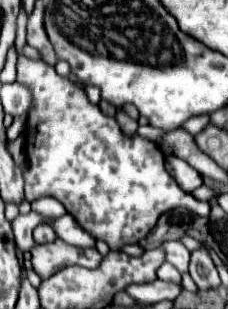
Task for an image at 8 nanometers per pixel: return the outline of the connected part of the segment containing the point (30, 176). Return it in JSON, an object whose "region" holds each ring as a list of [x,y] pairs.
{"region":[[[20,57],[16,81],[26,85],[34,95],[34,107],[30,109],[26,123],[28,171],[24,173],[24,191],[30,201],[44,195],[56,197],[84,231],[88,231],[94,239],[106,241],[112,251],[120,249],[122,245],[138,243],[140,239],[144,239],[148,231],[156,225],[156,219],[168,209],[184,207],[202,217],[210,215],[210,203],[198,201],[192,195],[184,193],[168,175],[164,153],[156,143],[138,133],[122,133],[114,117],[104,115],[98,105],[92,105],[86,99],[84,91],[70,83],[70,79],[60,77],[52,65]]]}

